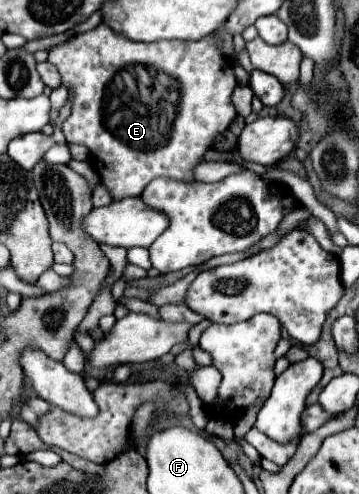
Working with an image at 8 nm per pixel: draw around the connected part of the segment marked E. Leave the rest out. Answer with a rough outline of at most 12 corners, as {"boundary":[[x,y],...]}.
{"boundary":[[214,35],[50,49],[114,201],[194,183],[236,117]]}

